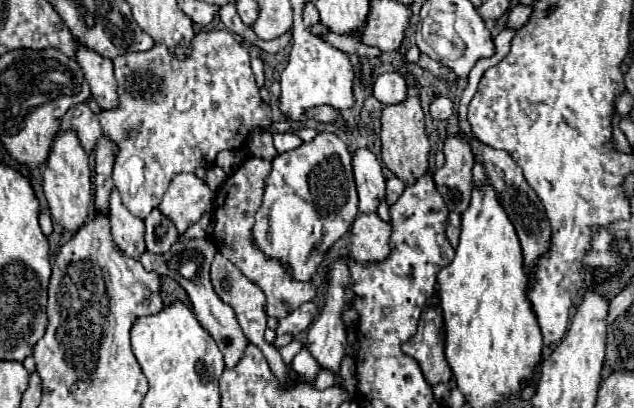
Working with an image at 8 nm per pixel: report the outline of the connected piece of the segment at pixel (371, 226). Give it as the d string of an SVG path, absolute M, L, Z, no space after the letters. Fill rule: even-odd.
M360 213L352 223L350 255L356 261L382 261L390 251L390 223L382 221L376 213Z

